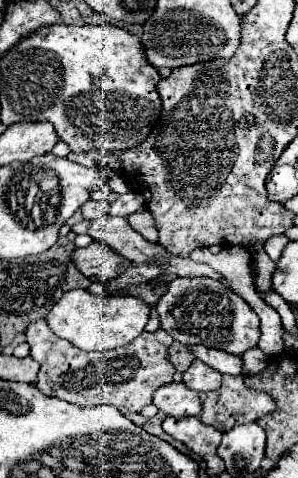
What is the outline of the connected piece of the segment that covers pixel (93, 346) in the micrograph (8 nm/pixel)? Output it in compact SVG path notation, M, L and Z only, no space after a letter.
M88 290L66 292L46 314L46 324L50 330L84 352L106 352L126 346L142 334L148 320L150 306L146 306L146 302L138 302L138 298L98 298Z

